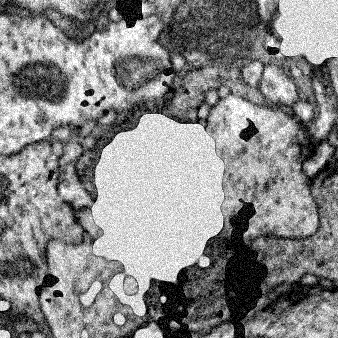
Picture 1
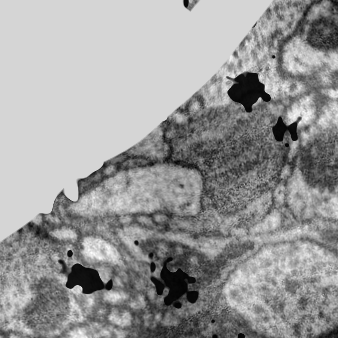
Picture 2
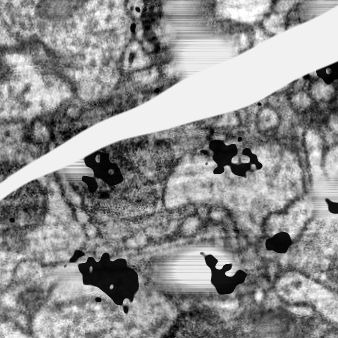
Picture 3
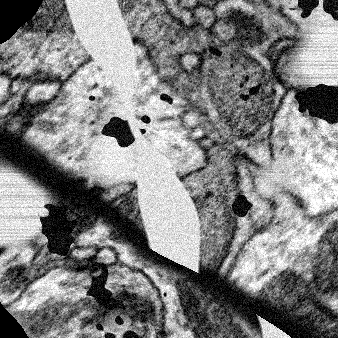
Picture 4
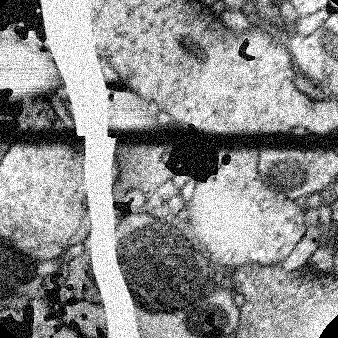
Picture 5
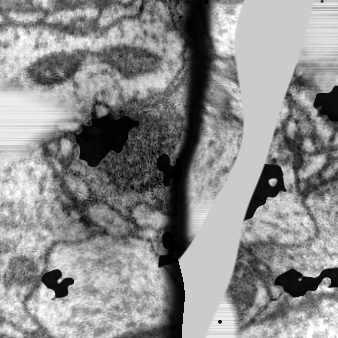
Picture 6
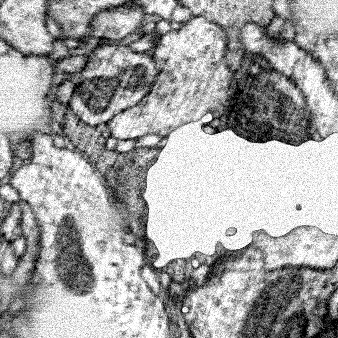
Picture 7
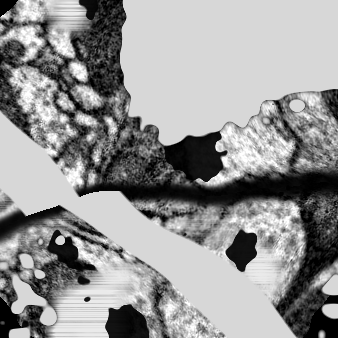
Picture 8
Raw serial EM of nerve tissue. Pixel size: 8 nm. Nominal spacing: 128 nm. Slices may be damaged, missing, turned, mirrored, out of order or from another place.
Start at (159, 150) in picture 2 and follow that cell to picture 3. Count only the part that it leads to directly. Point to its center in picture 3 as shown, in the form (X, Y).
(228, 121)

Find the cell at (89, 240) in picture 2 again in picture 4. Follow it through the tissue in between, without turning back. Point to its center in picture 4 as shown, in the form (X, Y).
(44, 90)

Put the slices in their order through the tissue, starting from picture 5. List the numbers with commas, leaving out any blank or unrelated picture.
5, 7, 6, 1, 4, 8, 3, 2

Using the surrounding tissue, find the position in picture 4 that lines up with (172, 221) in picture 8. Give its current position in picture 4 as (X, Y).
(261, 204)

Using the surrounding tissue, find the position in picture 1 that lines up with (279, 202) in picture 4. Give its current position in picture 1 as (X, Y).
(80, 229)

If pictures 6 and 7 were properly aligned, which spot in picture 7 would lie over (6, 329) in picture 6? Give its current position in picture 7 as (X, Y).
(336, 298)

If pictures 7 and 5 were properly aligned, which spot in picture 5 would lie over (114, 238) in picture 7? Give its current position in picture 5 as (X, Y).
(173, 101)

